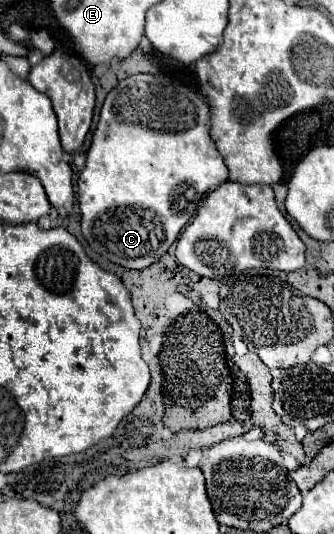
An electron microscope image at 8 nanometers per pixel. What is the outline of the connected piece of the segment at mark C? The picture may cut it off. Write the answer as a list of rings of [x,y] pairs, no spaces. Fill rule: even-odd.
[[[130,75],[108,93],[92,135],[86,167],[78,177],[78,209],[84,239],[96,253],[128,269],[144,269],[158,261],[192,219],[206,191],[228,181],[224,159],[218,155],[210,135],[206,101],[190,89],[154,83],[150,77]]]

